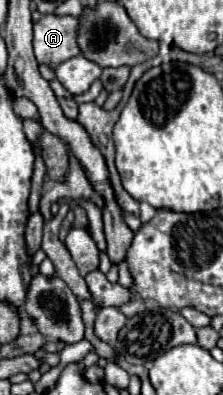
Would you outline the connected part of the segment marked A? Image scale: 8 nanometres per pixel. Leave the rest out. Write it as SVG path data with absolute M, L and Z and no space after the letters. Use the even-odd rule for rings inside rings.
M43 16L33 24L33 50L39 64L57 68L61 62L79 54L75 42L79 18L75 16Z

